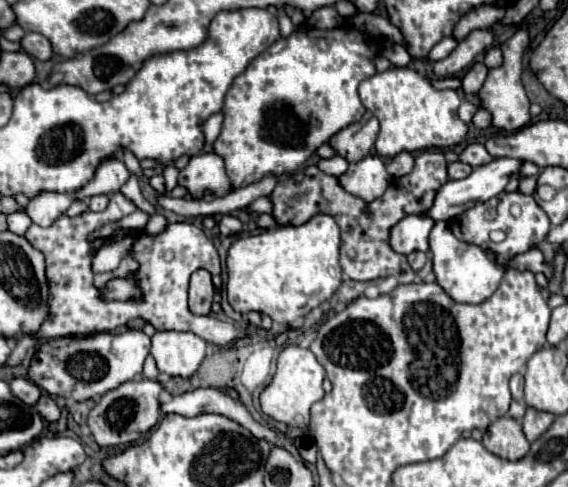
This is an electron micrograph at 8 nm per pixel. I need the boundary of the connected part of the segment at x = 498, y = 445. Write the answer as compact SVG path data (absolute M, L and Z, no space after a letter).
M498 417L492 425L488 425L482 443L486 443L490 453L508 461L522 459L530 451L530 443L522 433L522 425L512 417Z

